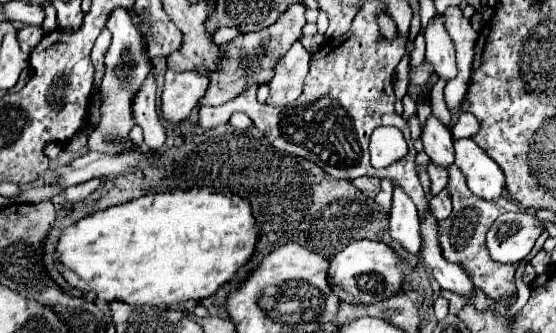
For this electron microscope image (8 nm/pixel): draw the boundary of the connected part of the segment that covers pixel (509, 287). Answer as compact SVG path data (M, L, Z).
M455 164L449 166L447 172L451 176L447 188L451 192L453 212L449 214L447 220L439 222L439 246L443 250L443 258L447 262L455 262L461 268L465 268L471 282L479 290L483 290L493 302L515 296L517 294L517 288L515 288L517 266L507 266L507 264L499 264L499 262L491 260L491 256L487 254L487 246L485 246L485 234L491 228L491 224L497 220L497 216L501 216L505 212L517 212L517 210L521 210L521 206L517 202L511 202L511 200L505 200L505 198L483 200L483 198L471 194L471 190L465 184L465 178L463 178L461 170Z

